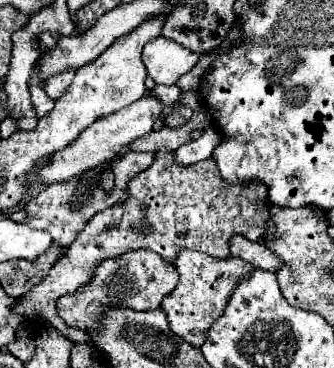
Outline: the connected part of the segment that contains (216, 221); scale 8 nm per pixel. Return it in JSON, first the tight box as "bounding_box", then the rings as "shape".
{"bounding_box":[16,150,270,334],"shape":[[[160,150],[156,154],[152,166],[148,166],[148,170],[142,170],[140,174],[136,174],[128,182],[126,200],[116,206],[110,206],[108,210],[102,210],[100,214],[94,214],[92,220],[88,220],[84,224],[84,228],[80,230],[76,240],[72,242],[72,246],[66,250],[64,258],[60,258],[52,266],[50,274],[38,286],[34,286],[24,298],[20,298],[16,312],[28,314],[30,318],[44,318],[44,324],[54,326],[64,334],[64,330],[68,326],[56,314],[56,308],[54,308],[56,300],[68,292],[74,292],[84,282],[88,282],[88,276],[92,276],[92,268],[96,266],[96,262],[100,262],[104,258],[116,258],[124,252],[138,250],[138,248],[150,248],[150,250],[158,252],[168,262],[174,262],[176,254],[184,248],[206,252],[208,256],[214,256],[214,258],[228,258],[228,238],[230,236],[244,234],[250,240],[264,238],[266,220],[270,216],[268,206],[270,206],[268,190],[264,184],[260,184],[260,182],[244,182],[244,184],[224,182],[224,178],[220,178],[220,172],[216,170],[214,158],[206,158],[198,164],[192,164],[192,166],[180,166],[174,162],[172,152]]]}

